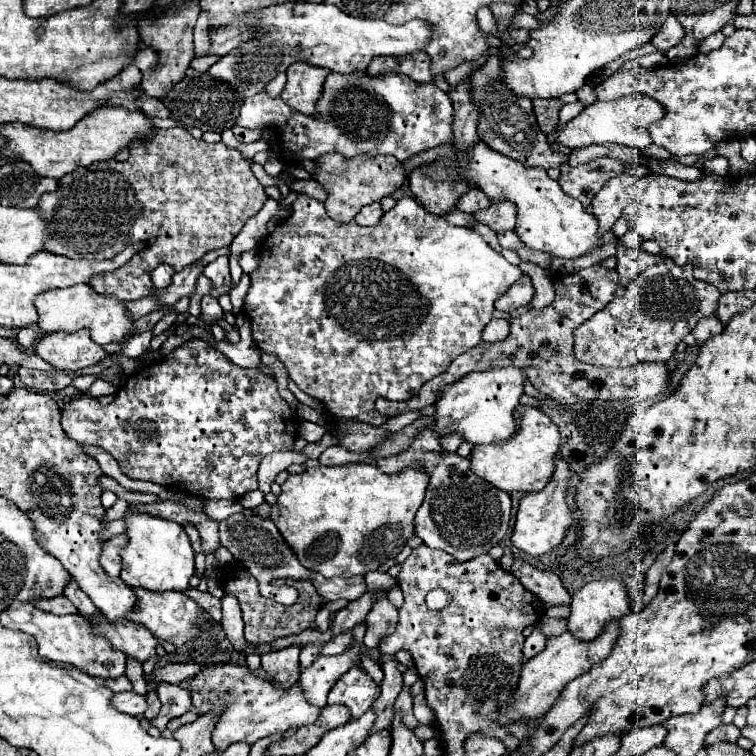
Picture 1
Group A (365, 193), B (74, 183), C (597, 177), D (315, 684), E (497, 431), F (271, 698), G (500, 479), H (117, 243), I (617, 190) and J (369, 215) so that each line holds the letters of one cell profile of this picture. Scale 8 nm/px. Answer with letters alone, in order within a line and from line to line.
A
B H
C
D
E
F
G
I
J

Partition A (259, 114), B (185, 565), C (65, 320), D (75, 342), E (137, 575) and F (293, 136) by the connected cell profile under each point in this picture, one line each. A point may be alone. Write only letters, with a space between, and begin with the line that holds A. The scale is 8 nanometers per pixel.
A F
B E
C
D

